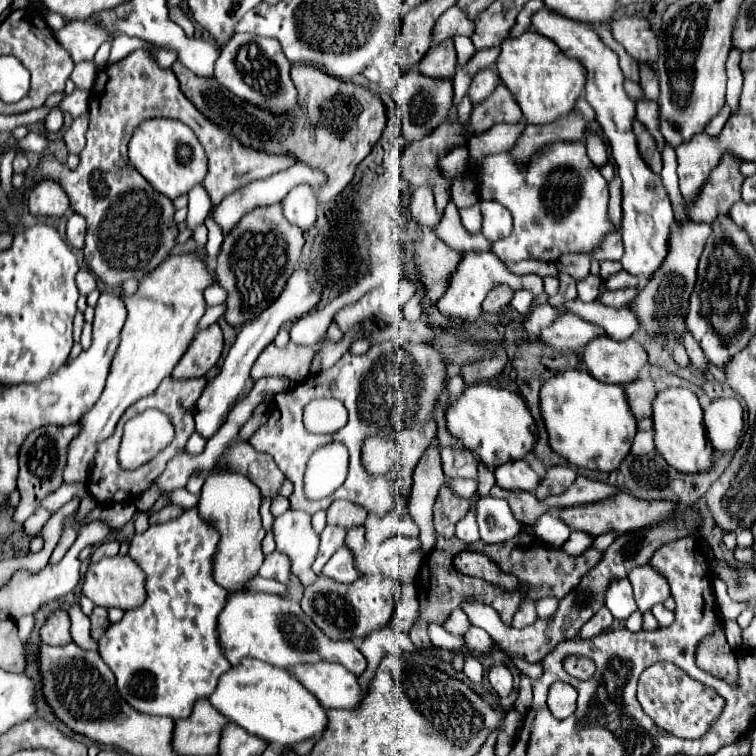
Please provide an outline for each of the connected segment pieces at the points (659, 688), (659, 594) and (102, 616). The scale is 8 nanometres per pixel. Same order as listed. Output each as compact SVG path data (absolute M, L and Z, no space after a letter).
M657 662L641 674L637 684L637 698L659 728L687 740L699 740L705 736L705 732L709 732L709 724L713 724L713 720L721 716L721 708L725 708L721 696L713 688L693 680L671 662Z
M651 566L633 568L629 574L629 582L633 586L637 608L641 612L651 610L655 604L663 604L671 596L667 580L661 574L657 574Z
M95 606L93 612L91 612L91 638L93 640L99 640L105 632L105 628L109 626L109 620L107 620L107 610L101 608L101 606Z

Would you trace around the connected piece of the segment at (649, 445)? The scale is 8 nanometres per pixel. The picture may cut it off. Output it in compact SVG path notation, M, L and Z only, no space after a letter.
M639 430L631 444L631 454L647 454L655 448L653 444L653 430Z

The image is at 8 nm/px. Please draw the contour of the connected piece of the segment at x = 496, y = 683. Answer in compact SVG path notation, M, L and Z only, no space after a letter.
M497 664L491 666L487 678L489 678L491 688L493 688L499 696L507 696L507 694L513 690L513 676L511 676L511 672L509 672L507 666L497 666Z

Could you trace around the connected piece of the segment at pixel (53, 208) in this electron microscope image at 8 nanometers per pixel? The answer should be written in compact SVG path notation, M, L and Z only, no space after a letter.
M41 180L33 186L29 198L29 212L41 216L63 216L69 208L69 198L65 190L53 180Z

